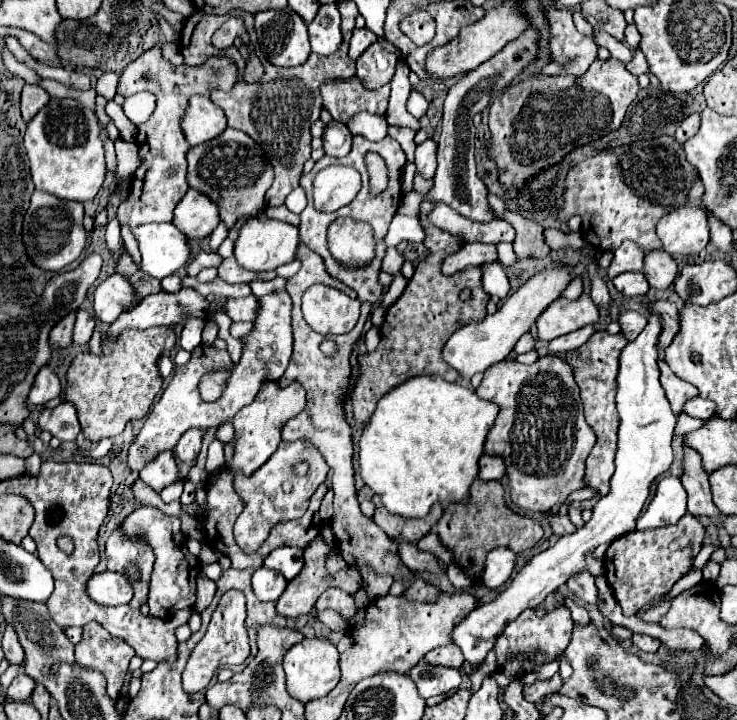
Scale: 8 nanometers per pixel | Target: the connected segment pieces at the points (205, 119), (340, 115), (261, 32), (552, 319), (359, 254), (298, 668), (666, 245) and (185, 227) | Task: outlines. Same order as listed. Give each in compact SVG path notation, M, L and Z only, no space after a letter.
M191 96L185 116L181 118L181 130L191 146L213 140L227 128L227 118L209 96Z
M359 78L349 82L329 82L321 86L325 108L333 114L333 120L347 122L353 114L365 110L371 114L385 114L389 100L389 84L377 90L365 90Z
M289 6L257 12L255 34L261 52L275 66L299 66L311 54L307 24Z
M581 294L577 300L557 298L537 318L537 338L549 342L557 336L579 330L587 324L597 324L597 320L599 312L589 294Z
M337 218L327 230L327 248L343 268L363 268L375 258L373 228L353 218Z
M305 638L299 644L295 644L293 648L289 648L289 652L283 658L283 668L287 674L287 690L293 698L301 700L303 704L315 698L323 698L327 696L333 686L337 686L339 678L341 678L341 670L339 670L339 652L335 648L333 642L325 640L325 638Z
M685 204L659 220L657 236L665 252L673 256L693 256L709 242L707 212L701 206Z
M189 188L175 208L173 224L181 228L189 240L203 240L219 224L219 208L205 194Z

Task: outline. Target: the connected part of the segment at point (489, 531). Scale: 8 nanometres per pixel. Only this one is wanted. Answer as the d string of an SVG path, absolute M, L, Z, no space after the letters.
M475 480L471 484L471 496L465 504L449 504L437 522L437 534L441 542L453 552L455 564L459 564L477 584L485 568L485 558L493 548L507 546L513 552L525 552L543 538L543 528L537 520L511 512L503 502L503 488L499 482Z

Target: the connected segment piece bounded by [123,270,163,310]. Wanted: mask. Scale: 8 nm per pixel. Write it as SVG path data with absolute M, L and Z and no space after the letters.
M137 270L137 272L131 274L131 276L127 276L127 274L123 274L123 276L125 276L125 280L127 280L127 282L133 286L133 290L135 290L135 300L131 302L131 306L129 306L127 310L135 308L145 296L149 296L149 294L157 294L157 292L163 292L161 280L149 276L149 274L143 272L143 270Z

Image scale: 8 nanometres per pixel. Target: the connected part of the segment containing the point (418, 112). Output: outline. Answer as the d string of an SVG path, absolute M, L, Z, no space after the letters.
M411 92L411 96L409 96L409 100L407 100L407 110L419 120L419 118L423 118L425 116L425 112L427 112L427 100L419 94L419 92Z

